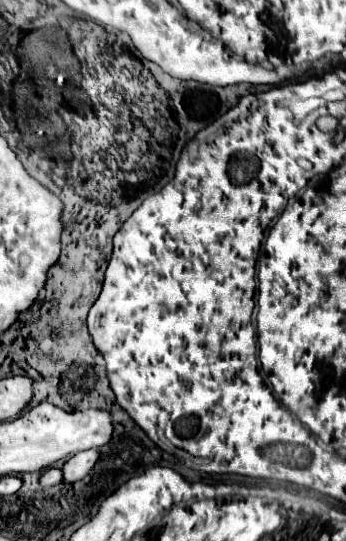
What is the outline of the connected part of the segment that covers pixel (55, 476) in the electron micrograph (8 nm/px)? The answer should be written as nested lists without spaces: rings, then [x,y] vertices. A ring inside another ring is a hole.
[[[51,467],[41,475],[41,485],[49,487],[49,485],[57,485],[63,483],[63,471],[59,467]]]

